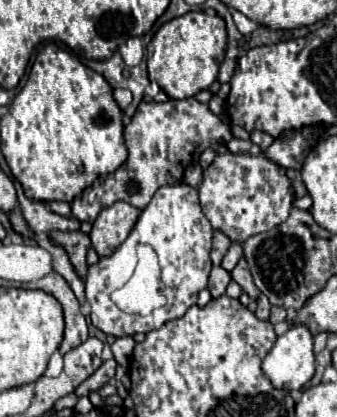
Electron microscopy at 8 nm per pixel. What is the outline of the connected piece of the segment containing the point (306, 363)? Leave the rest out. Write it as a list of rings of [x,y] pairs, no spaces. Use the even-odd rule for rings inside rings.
[[[292,326],[280,336],[262,362],[262,372],[280,390],[300,390],[314,376],[312,334],[306,326]]]

